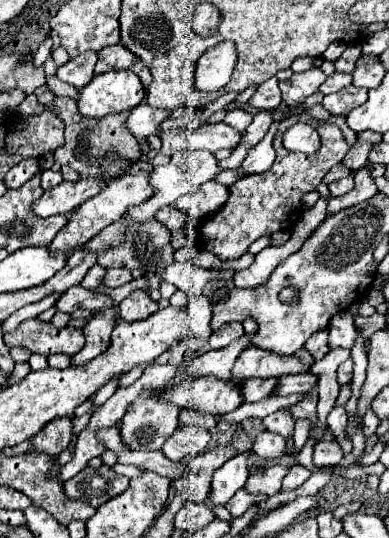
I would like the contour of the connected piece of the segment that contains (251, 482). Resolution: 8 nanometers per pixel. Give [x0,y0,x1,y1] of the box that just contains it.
[244,464,290,496]

